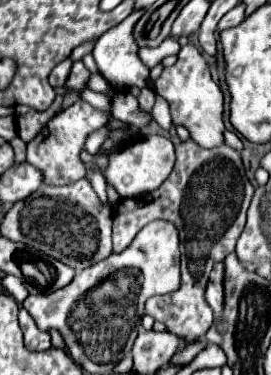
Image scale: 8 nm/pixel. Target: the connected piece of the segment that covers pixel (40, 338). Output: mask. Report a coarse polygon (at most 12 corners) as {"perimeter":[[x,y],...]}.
{"perimeter":[[24,309],[18,313],[24,345],[30,351],[48,351],[50,335],[38,331]]}

